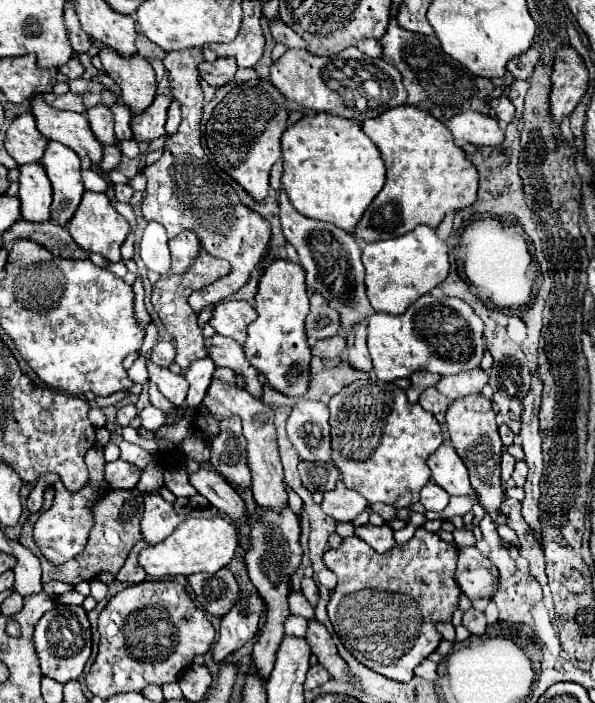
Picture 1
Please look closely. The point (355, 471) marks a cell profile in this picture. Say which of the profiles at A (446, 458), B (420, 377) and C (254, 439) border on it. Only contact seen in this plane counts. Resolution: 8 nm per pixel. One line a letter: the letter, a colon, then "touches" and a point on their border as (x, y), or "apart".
A: touches (428, 459)
B: touches (408, 399)
C: apart

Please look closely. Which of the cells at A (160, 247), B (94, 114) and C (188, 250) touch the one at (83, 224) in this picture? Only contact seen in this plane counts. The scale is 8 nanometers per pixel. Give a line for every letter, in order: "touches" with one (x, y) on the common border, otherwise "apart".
A: apart
B: apart
C: apart

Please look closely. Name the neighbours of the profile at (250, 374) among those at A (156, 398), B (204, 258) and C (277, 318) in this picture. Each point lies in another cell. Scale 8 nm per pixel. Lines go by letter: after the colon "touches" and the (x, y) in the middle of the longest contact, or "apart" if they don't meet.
A: apart
B: touches (206, 347)
C: touches (248, 360)

